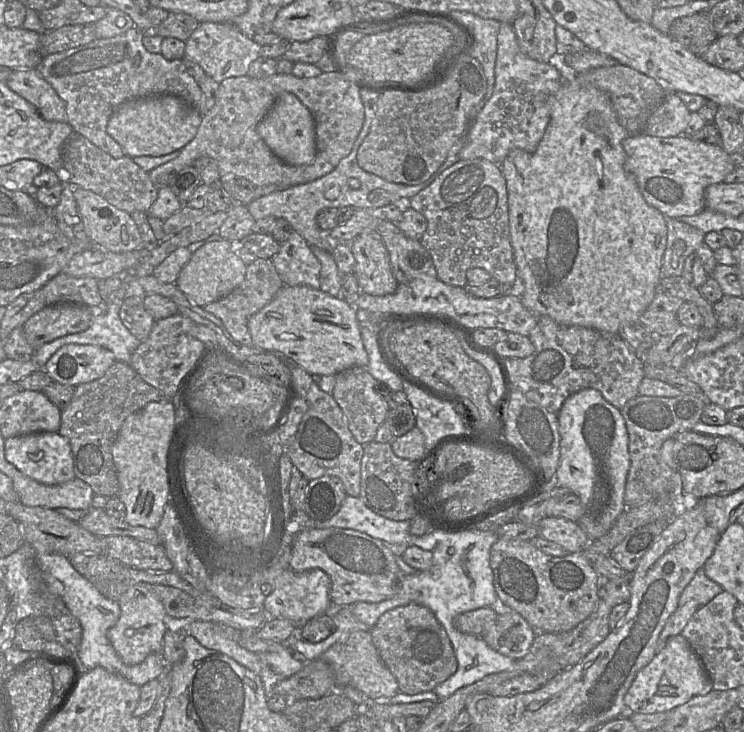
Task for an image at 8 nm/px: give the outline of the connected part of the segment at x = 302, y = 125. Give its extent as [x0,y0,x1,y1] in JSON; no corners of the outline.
[257,92,316,164]

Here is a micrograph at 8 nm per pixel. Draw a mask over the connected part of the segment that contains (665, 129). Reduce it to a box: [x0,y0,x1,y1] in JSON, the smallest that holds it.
[644,93,691,137]

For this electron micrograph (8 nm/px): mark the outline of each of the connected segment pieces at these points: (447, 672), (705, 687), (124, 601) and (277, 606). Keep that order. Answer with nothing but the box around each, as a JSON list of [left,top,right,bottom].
[[370,603,457,695],[624,634,713,714],[107,583,166,666],[263,569,331,628]]

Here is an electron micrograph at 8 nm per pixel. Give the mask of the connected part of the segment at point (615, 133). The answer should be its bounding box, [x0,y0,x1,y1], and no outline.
[499,78,667,333]

